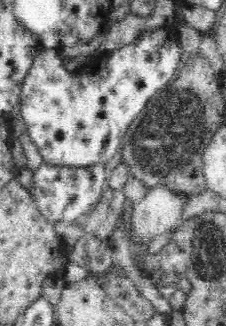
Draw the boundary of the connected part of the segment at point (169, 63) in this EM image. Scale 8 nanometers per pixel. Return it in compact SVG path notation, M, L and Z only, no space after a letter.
M162 28L145 31L140 39L117 50L105 51L91 62L86 62L77 71L66 68L65 59L59 55L60 49L39 48L27 74L23 76L20 89L21 116L27 126L29 138L39 149L43 164L49 168L73 168L85 170L97 164L113 160L119 148L122 148L133 120L147 107L147 104L163 90L173 78L181 58L177 31L174 28Z

